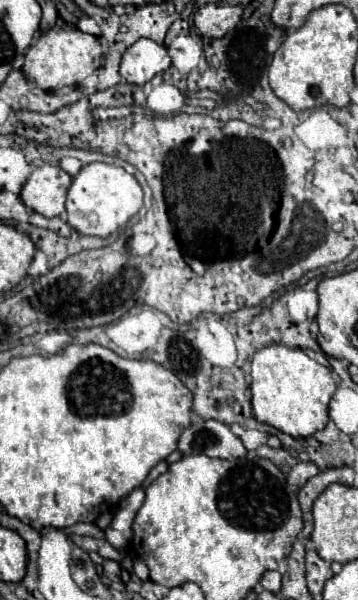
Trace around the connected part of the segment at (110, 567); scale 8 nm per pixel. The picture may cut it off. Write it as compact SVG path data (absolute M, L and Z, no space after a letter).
M106 559L106 561L102 563L102 567L104 567L104 573L106 573L106 577L108 577L110 581L120 581L120 563Z

